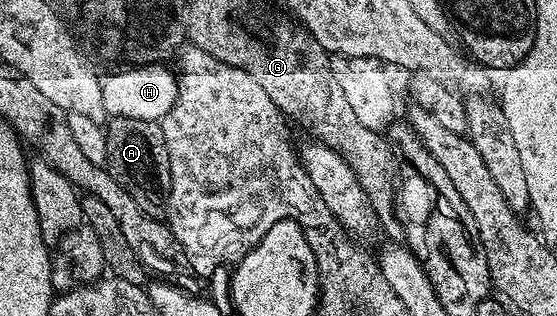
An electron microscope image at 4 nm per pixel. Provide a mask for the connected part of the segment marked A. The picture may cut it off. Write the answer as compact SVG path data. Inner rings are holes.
M111 118L106 132L106 165L111 177L132 196L132 201L148 213L148 217L165 220L172 173L168 161L168 145L164 145L161 122Z

